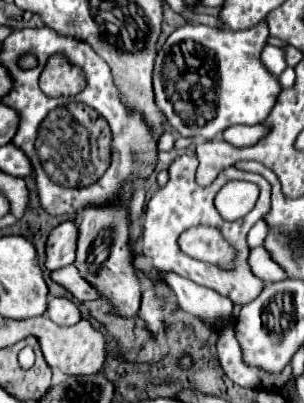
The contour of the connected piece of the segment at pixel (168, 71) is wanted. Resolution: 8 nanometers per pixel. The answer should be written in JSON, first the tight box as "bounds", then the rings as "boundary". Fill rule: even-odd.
{"bounds":[154,22,282,140],"boundary":[[[264,22],[250,30],[212,28],[206,24],[178,28],[160,48],[154,66],[156,104],[170,126],[180,136],[212,140],[234,124],[264,122],[282,92],[278,78],[260,60],[266,40],[268,28]],[[180,58],[182,66],[176,64]]]}

